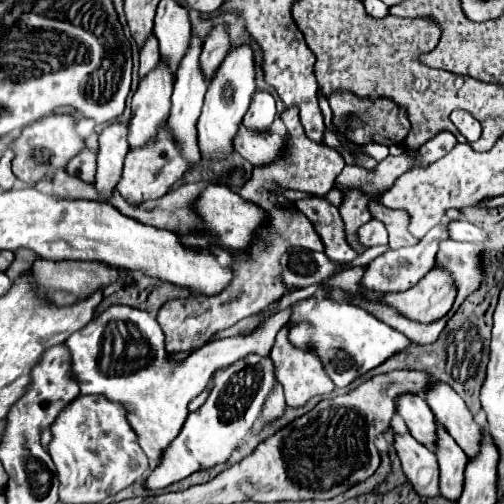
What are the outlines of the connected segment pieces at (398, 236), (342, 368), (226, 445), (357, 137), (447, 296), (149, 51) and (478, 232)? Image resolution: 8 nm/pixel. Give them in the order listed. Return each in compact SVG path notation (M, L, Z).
M370 199L370 201L372 201L368 205L370 215L384 223L386 229L388 229L389 249L399 249L405 246L405 241L406 247L418 243L418 239L408 231L408 215L406 213L402 213L401 210L390 210L388 207L384 207L382 203L378 203L378 199Z
M322 293L296 301L290 309L292 315L286 323L290 343L294 343L302 351L314 353L322 361L326 375L336 387L346 387L356 377L386 361L390 355L404 351L410 341L406 339L406 335L394 331L364 309L352 307L348 303L336 303Z
M254 355L254 361L240 359L228 367L222 367L214 373L212 389L202 407L192 411L186 417L186 423L180 435L164 451L162 463L148 475L148 489L162 489L170 483L176 483L194 471L214 467L228 461L230 453L250 435L254 421L260 417L262 407L276 385L276 367L270 355Z
M334 91L328 95L330 109L334 113L334 123L336 127L346 135L346 139L362 145L362 143L384 143L384 145L400 145L406 133L410 131L410 121L408 121L408 111L402 109L398 103L386 97L376 97L376 99L366 99L358 97L348 91Z
M434 267L422 281L404 293L376 293L368 297L382 299L414 321L430 323L450 311L454 303L454 281L446 271Z
M150 35L150 39L146 41L146 47L142 47L140 51L140 79L144 79L144 75L148 71L152 71L156 65L160 63L160 55L158 55L158 41L154 39L154 35Z
M464 219L448 221L448 235L454 241L470 241L470 243L482 243L486 239L486 233L482 229L474 227Z

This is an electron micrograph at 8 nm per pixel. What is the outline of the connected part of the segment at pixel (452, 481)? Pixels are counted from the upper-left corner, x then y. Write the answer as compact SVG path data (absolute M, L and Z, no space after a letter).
M440 423L436 425L436 457L440 463L440 493L454 501L462 493L464 467L468 457Z

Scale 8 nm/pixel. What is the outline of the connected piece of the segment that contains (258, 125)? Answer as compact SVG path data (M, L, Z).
M258 91L252 97L250 103L250 111L246 113L246 119L242 121L246 129L250 131L268 131L272 121L276 119L276 105L274 105L274 97L266 91Z

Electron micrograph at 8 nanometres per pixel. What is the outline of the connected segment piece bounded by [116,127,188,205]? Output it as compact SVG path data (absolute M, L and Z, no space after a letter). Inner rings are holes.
M164 127L158 133L158 139L154 143L148 143L142 149L138 147L138 149L128 151L124 173L116 189L130 205L140 205L140 203L146 203L150 199L156 199L168 193L170 185L180 181L180 177L186 171L188 171L188 163L182 159L182 155L178 155L178 147L174 147L174 139L170 139L170 129Z

